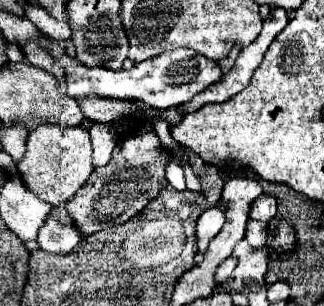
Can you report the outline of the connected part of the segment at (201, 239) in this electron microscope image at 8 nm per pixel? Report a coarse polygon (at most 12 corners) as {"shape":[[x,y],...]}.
{"shape":[[216,206],[204,210],[198,220],[198,250],[224,226],[224,212]]}

